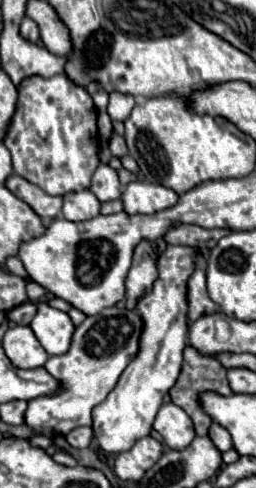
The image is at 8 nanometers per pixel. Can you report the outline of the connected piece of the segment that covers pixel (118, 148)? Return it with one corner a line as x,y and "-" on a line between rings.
113,133
111,141
109,141
109,149
115,157
123,157
127,153
127,145
125,145
125,139
119,135
119,133

